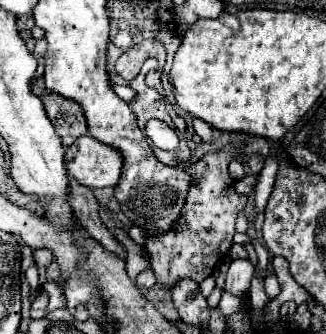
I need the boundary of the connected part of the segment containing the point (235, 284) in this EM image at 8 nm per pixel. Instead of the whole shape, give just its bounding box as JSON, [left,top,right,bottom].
[225,259,255,297]

